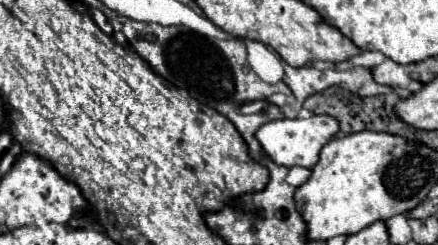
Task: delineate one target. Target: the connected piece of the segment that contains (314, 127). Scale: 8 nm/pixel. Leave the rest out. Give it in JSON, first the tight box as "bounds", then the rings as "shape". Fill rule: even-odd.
{"bounds":[256,115,338,167],"shape":[[[312,115],[308,119],[276,119],[264,123],[256,131],[256,139],[262,145],[264,155],[268,155],[276,165],[284,167],[314,167],[320,155],[320,149],[338,133],[338,121],[330,115]]]}

